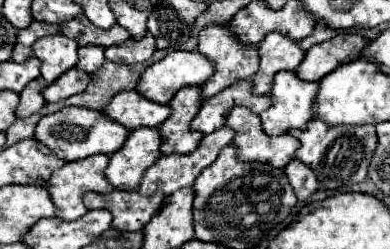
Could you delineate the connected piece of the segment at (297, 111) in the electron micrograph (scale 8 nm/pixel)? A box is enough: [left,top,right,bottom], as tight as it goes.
[260,71,318,135]

